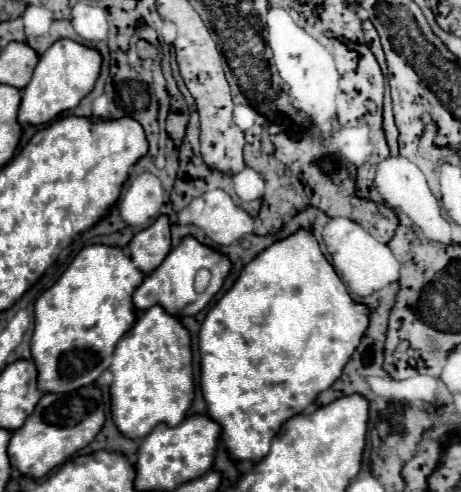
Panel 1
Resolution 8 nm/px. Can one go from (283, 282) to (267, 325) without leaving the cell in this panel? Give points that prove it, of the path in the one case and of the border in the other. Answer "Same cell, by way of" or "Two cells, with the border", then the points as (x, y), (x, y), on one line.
Same cell, by way of (285, 299)

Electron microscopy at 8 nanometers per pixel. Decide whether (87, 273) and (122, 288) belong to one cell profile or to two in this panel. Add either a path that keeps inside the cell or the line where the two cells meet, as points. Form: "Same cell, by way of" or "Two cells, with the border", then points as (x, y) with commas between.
Same cell, by way of (102, 289)

